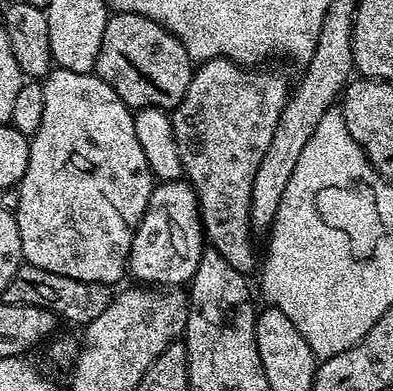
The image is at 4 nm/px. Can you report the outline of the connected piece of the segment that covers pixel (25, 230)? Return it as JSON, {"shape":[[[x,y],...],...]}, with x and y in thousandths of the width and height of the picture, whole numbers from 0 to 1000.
{"shape":[[[137,174],[104,217],[112,286],[99,332],[76,353],[71,440],[61,440],[41,478],[59,662],[79,680],[112,685],[112,696],[142,696],[142,706],[288,734],[290,721],[323,708],[336,614],[397,473],[377,399],[366,399],[356,358],[346,358],[344,294],[237,184],[206,189]]]}

